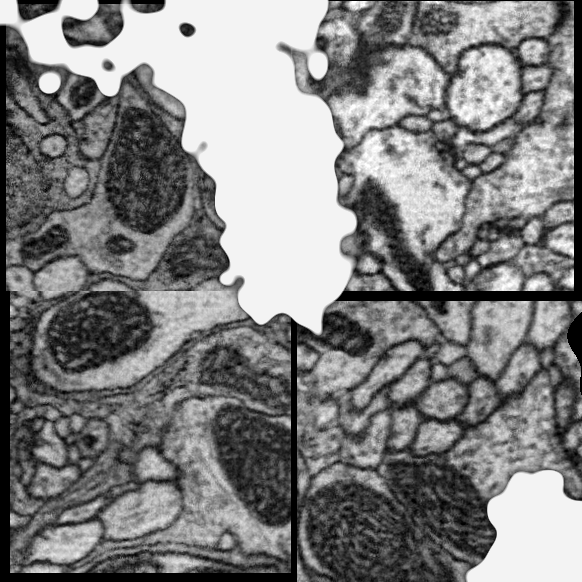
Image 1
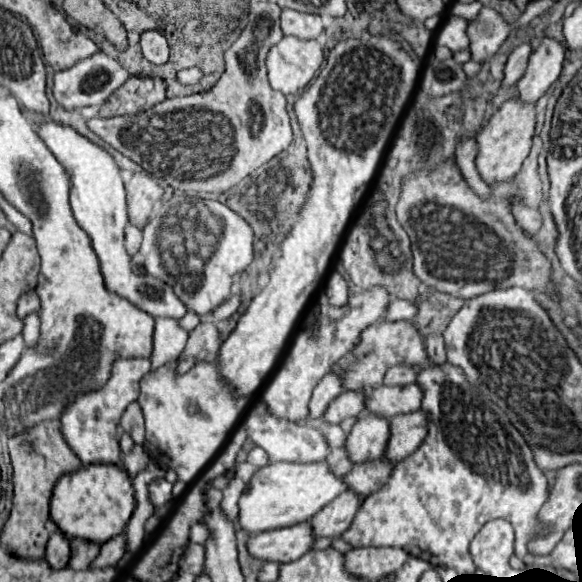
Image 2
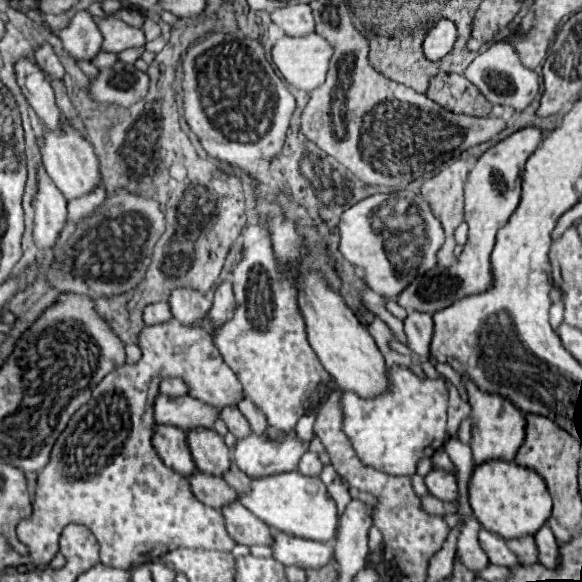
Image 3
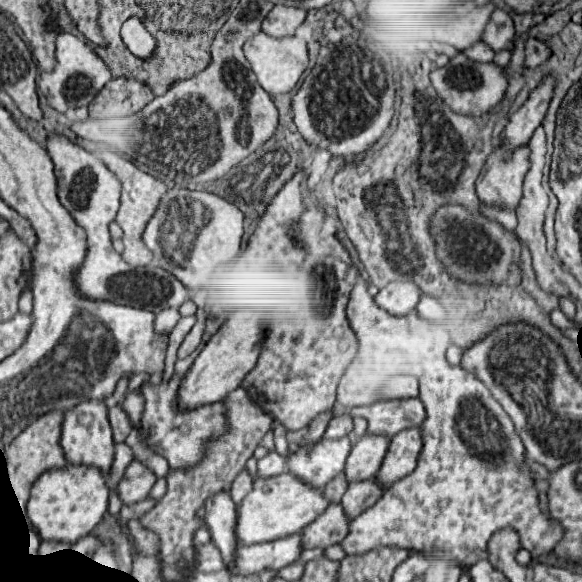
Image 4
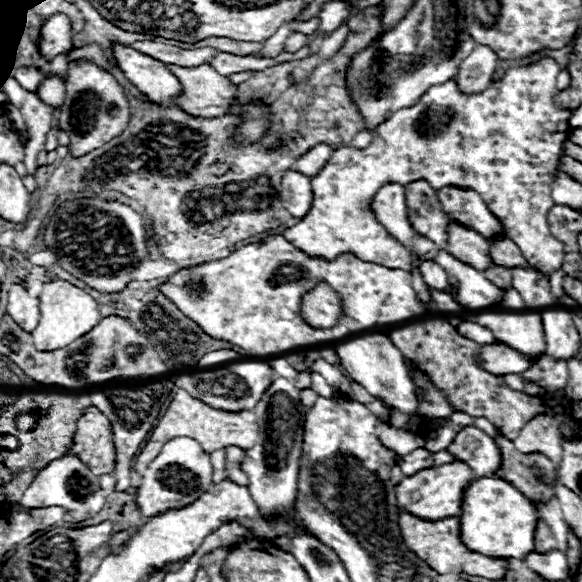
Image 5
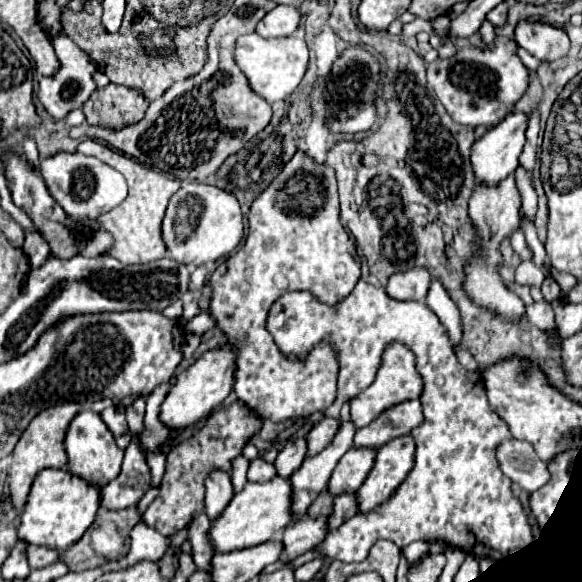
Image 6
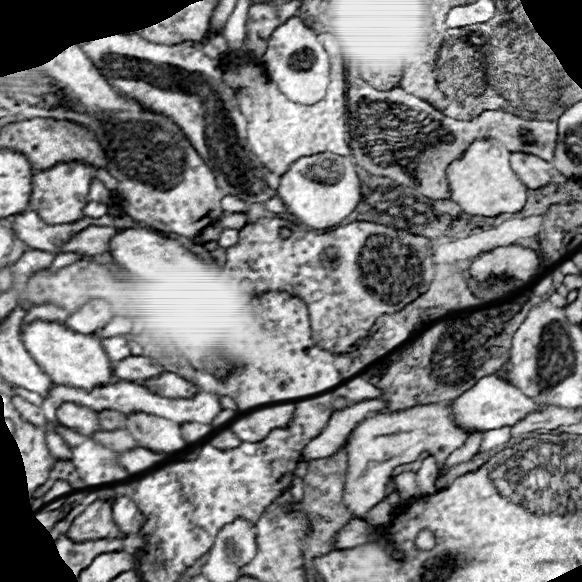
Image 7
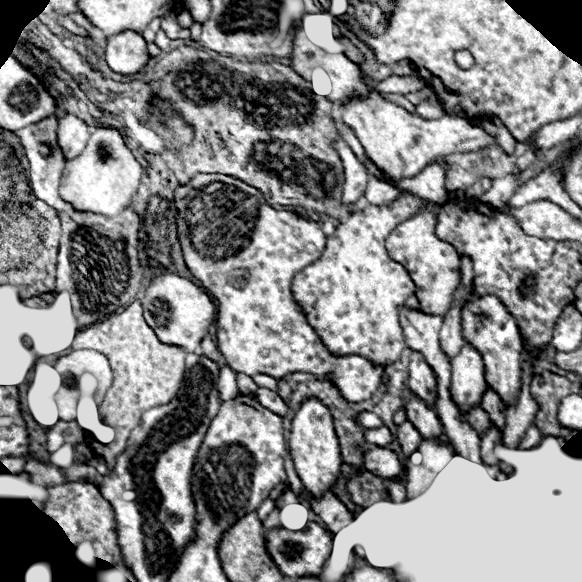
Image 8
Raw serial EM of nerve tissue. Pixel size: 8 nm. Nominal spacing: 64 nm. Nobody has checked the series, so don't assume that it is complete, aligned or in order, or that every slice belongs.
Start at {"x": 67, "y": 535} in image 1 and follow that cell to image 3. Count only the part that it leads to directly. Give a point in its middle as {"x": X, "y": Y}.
{"x": 39, "y": 95}

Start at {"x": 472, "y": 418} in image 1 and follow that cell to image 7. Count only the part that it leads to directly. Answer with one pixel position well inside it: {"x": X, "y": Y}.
{"x": 119, "y": 441}

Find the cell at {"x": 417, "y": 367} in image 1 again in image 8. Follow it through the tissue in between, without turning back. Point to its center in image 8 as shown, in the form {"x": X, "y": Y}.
{"x": 423, "y": 382}

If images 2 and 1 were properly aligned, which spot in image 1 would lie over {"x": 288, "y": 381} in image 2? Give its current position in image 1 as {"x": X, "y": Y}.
{"x": 394, "y": 315}

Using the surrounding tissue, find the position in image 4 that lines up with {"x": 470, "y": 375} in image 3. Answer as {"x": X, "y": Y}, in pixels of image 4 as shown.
{"x": 111, "y": 375}

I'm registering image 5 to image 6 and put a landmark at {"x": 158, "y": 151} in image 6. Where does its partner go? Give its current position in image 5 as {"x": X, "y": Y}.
{"x": 145, "y": 401}

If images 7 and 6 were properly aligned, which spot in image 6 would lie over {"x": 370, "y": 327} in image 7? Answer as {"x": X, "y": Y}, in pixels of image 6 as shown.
{"x": 348, "y": 236}

